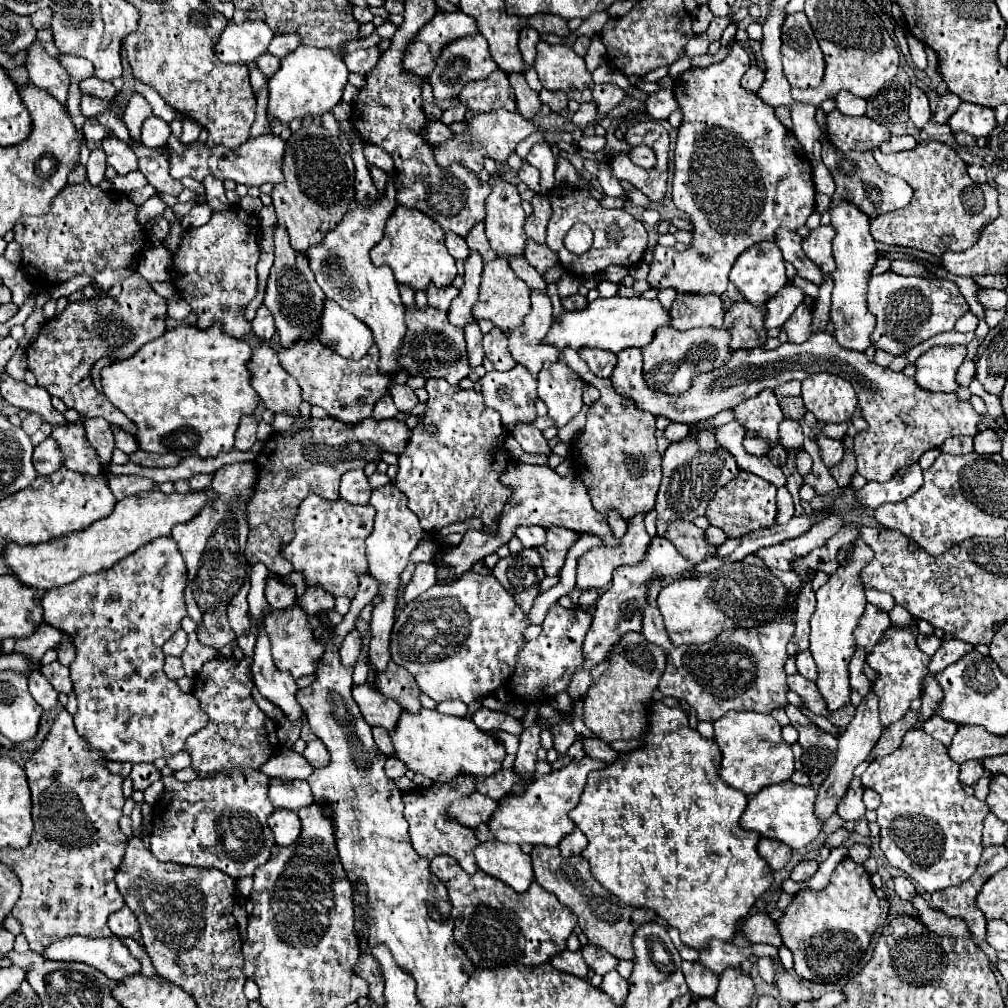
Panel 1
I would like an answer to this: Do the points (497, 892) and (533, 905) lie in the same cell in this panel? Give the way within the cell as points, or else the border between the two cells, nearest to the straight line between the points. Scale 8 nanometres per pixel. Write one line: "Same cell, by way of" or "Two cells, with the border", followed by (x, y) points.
Same cell, by way of (514, 903)

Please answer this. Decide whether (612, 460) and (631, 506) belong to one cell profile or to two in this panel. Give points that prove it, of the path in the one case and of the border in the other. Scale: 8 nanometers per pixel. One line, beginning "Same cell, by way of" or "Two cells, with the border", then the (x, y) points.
Same cell, by way of (622, 495)

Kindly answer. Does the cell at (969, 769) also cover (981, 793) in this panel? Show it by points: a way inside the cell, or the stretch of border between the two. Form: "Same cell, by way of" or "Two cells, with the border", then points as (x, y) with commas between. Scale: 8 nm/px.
Two cells, with the border (970, 790), (972, 786), (984, 774), (987, 773)

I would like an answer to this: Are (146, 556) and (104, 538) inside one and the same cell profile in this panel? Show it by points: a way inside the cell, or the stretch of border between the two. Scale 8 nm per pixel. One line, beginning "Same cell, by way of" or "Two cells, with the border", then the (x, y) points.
Two cells, with the border (115, 564), (156, 539)

